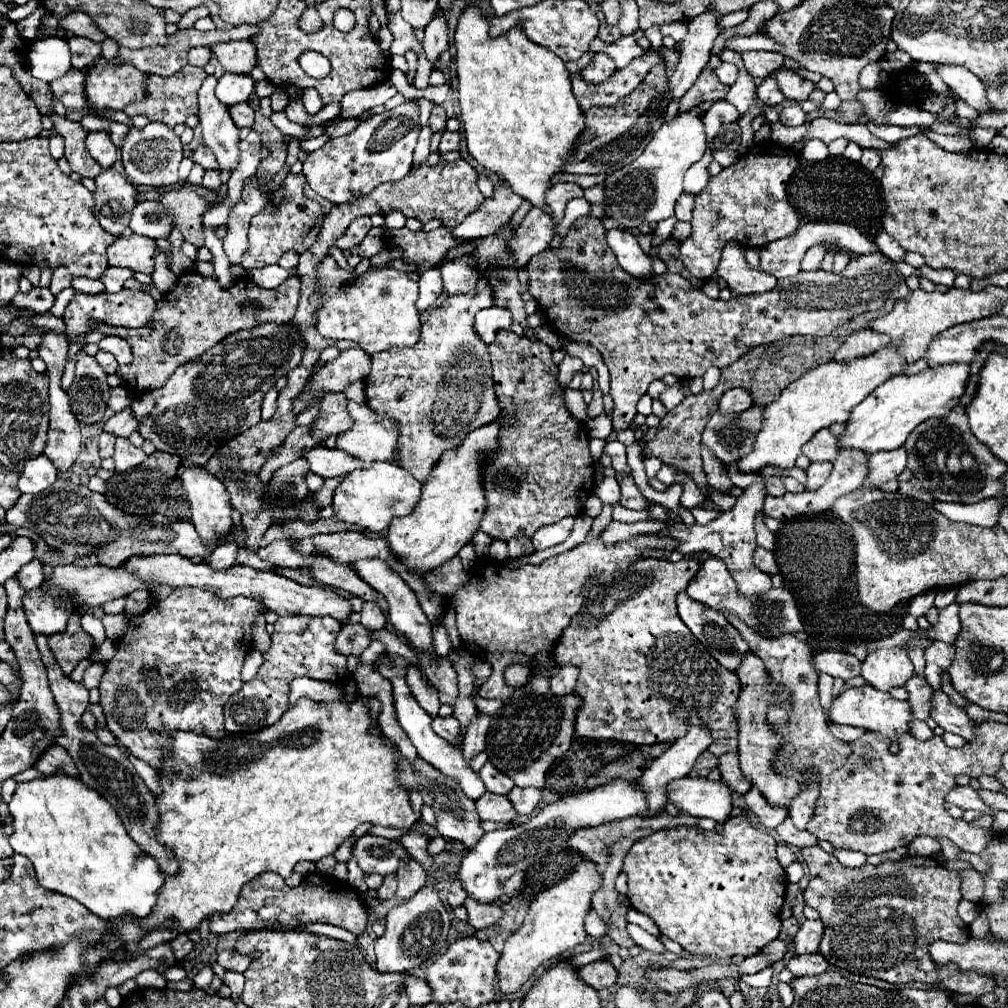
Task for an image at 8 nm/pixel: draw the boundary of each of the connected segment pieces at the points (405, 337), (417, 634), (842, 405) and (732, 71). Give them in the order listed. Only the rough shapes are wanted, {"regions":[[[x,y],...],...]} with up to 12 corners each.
{"regions":[[[317,263],[315,327],[369,355],[413,347],[417,283]],[[383,559],[351,563],[389,601],[389,619],[425,653],[431,621],[417,595]],[[897,343],[829,361],[763,407],[739,473],[795,467],[801,445],[907,363]],[[723,63],[717,77],[725,85],[733,85],[739,77],[735,63]]]}

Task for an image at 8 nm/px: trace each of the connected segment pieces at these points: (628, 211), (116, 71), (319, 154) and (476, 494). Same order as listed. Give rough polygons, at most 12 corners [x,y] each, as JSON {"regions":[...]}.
{"regions":[[[697,107],[679,111],[605,181],[625,229],[673,215],[705,153]],[[99,55],[83,69],[87,105],[123,111],[149,97],[149,73]],[[419,107],[361,121],[309,153],[309,187],[353,203],[411,171]],[[501,421],[445,451],[387,547],[415,575],[471,541]]]}

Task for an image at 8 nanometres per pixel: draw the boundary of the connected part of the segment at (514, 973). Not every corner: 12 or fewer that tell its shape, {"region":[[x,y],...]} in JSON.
{"region":[[581,857],[535,897],[497,963],[503,993],[585,941],[603,875]]}

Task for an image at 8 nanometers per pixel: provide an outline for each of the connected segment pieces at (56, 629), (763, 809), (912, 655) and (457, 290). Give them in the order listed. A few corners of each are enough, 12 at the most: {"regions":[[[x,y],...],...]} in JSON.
{"regions":[[[27,591],[23,609],[35,635],[65,631],[69,603]],[[759,791],[745,793],[747,809],[767,829],[787,817],[781,807],[769,807]],[[909,647],[915,675],[925,671],[925,655],[919,647]],[[465,257],[439,269],[447,295],[465,295],[477,273]]]}

